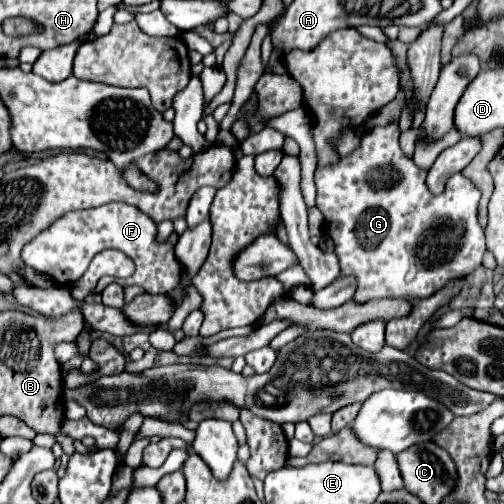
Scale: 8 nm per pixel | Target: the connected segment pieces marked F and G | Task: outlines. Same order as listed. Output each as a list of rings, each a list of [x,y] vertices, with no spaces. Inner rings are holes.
[[[108,202],[98,208],[74,210],[60,216],[56,222],[52,222],[44,232],[34,236],[22,248],[21,257],[28,268],[48,274],[56,286],[70,286],[80,280],[94,254],[106,248],[114,248],[134,260],[136,272],[130,278],[106,276],[96,284],[96,288],[90,294],[94,296],[100,294],[110,282],[116,282],[120,286],[136,284],[148,294],[164,294],[164,292],[172,292],[178,286],[180,276],[184,274],[184,266],[176,260],[174,246],[168,240],[158,242],[156,236],[158,236],[158,226],[148,214],[144,214],[132,204]]]
[[[398,120],[376,126],[362,136],[354,152],[334,164],[318,166],[314,172],[316,206],[324,214],[324,234],[334,242],[340,276],[356,278],[356,292],[352,296],[356,304],[376,298],[428,298],[450,280],[472,274],[482,264],[482,254],[486,252],[484,228],[478,222],[478,186],[458,172],[448,178],[442,194],[430,194],[426,186],[428,170],[418,168],[402,152],[398,138]],[[388,166],[396,168],[402,180],[390,188],[374,186],[372,174]],[[444,218],[462,220],[464,234],[450,240],[450,246],[436,246],[436,254],[418,256],[424,232]]]

